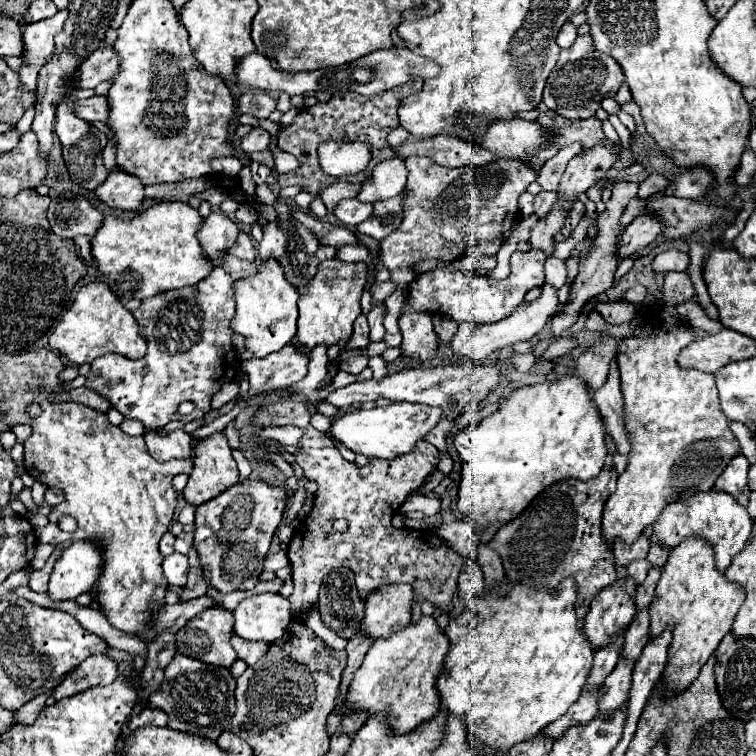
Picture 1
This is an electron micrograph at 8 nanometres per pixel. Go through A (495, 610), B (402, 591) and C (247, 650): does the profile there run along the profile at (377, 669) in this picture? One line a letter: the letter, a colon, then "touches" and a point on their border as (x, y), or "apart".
A: touches (441, 669)
B: touches (392, 634)
C: apart

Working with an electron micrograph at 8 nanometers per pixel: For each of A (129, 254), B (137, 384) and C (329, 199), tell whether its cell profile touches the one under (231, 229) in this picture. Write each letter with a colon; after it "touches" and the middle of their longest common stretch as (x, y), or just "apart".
A: touches (201, 245)
B: touches (224, 261)
C: apart

